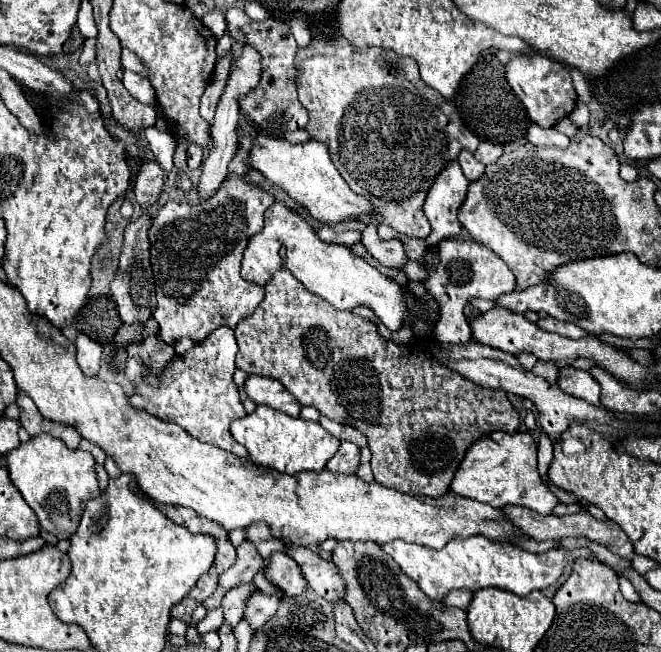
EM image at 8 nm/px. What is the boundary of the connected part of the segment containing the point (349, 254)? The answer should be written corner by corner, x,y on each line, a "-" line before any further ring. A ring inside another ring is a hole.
272,203
268,211
264,213
266,225
260,233
256,233
242,259
242,277
250,283
256,285
266,285
276,271
282,269
282,257
280,257
280,247
286,247
286,267
290,273
314,295
320,295
326,299
332,307
336,309
354,309
354,307
368,307
376,313
376,317
390,329
398,331
406,323
410,323
414,335
418,337
430,337
432,327
428,321
428,307
424,299
414,295
414,307
410,309
406,305
406,293
396,279
384,275
376,267
372,267
368,261
364,261
360,255
356,255
352,249
346,245
338,243
324,243
316,237
316,231
310,223
304,221
302,215
290,211
282,203

